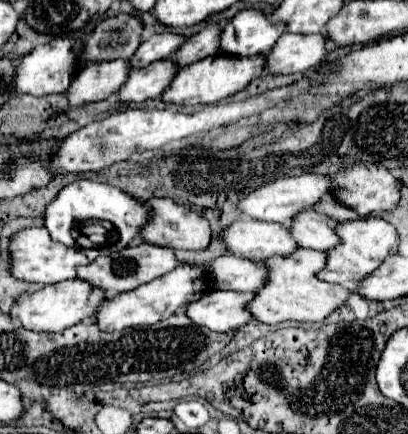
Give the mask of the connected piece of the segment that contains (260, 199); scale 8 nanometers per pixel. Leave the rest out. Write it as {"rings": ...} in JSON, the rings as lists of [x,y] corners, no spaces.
{"rings":[[[298,176],[298,178],[280,178],[274,182],[268,182],[260,188],[254,188],[250,194],[246,194],[244,198],[238,200],[236,208],[240,214],[256,218],[256,220],[266,220],[266,222],[280,222],[284,226],[288,226],[292,222],[292,218],[302,212],[302,210],[310,210],[322,196],[330,194],[330,176]]]}

